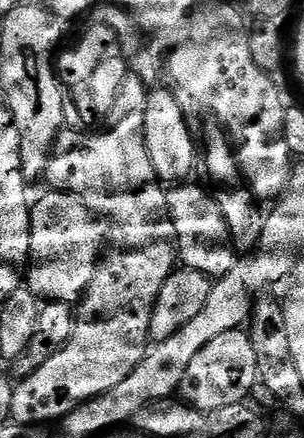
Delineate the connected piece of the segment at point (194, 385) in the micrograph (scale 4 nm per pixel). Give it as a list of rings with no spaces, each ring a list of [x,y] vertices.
[[[246,329],[230,330],[217,336],[217,340],[205,344],[201,352],[197,352],[193,364],[189,364],[189,372],[185,372],[185,380],[179,386],[182,401],[204,412],[214,412],[229,404],[244,401],[254,386],[259,382],[257,356],[253,352],[250,333]]]

